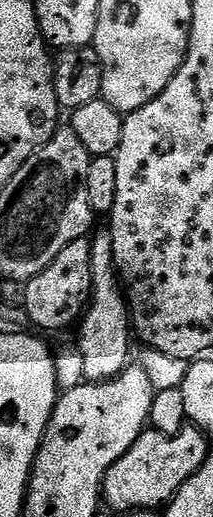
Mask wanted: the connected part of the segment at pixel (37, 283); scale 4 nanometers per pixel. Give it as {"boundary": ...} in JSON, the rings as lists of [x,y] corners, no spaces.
{"boundary":[[[76,240],[71,242],[71,246],[63,246],[55,262],[51,262],[51,266],[47,266],[37,276],[32,276],[24,288],[23,311],[28,323],[34,324],[34,329],[46,328],[49,332],[61,332],[73,323],[74,327],[82,319],[93,294],[89,240]]]}

